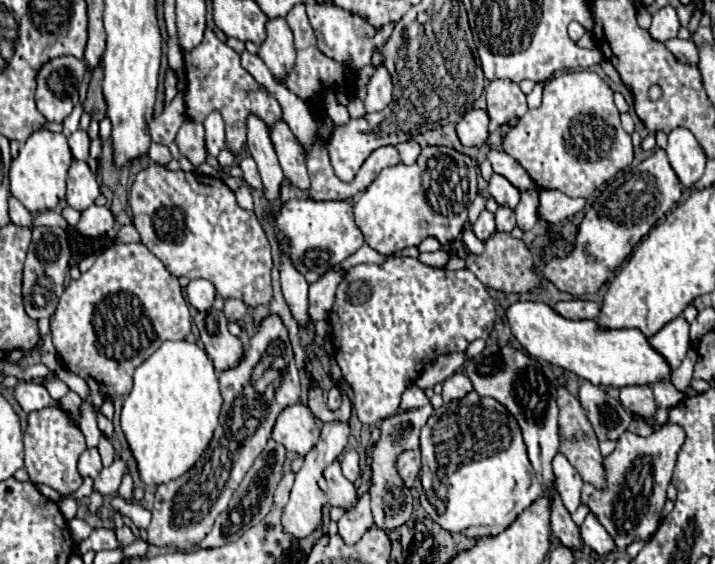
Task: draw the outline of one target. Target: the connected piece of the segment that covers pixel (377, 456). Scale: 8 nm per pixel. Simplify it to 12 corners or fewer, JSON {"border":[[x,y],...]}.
{"border":[[431,404],[381,422],[371,448],[373,520],[393,530],[411,518],[413,498],[397,458],[419,450]]}

